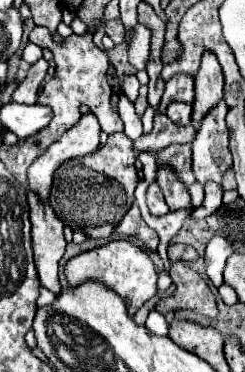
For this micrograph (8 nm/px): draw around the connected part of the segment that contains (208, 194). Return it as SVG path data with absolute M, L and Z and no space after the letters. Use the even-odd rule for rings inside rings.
M209 180L204 187L204 200L202 204L194 210L192 217L202 219L216 212L222 206L223 190Z

